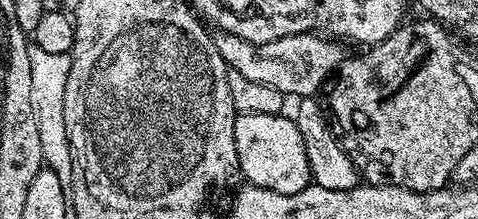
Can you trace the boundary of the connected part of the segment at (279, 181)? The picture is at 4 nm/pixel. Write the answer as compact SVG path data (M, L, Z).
M239 114L235 118L235 141L237 142L237 158L239 172L248 184L256 184L262 188L273 190L277 194L297 194L312 183L309 158L305 154L305 142L301 138L301 130L290 115L280 114Z

